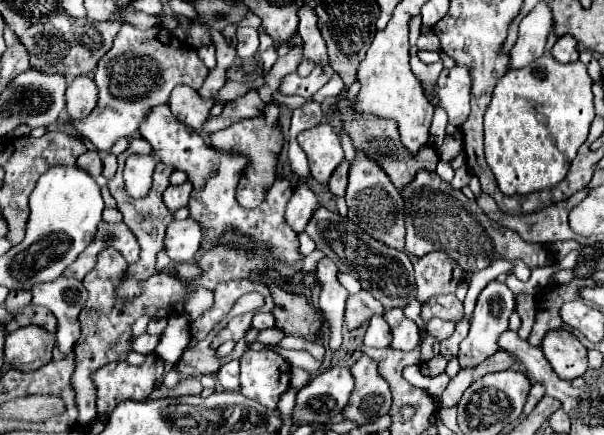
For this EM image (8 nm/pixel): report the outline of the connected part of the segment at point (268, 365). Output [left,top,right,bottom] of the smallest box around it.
[240,347,292,411]

